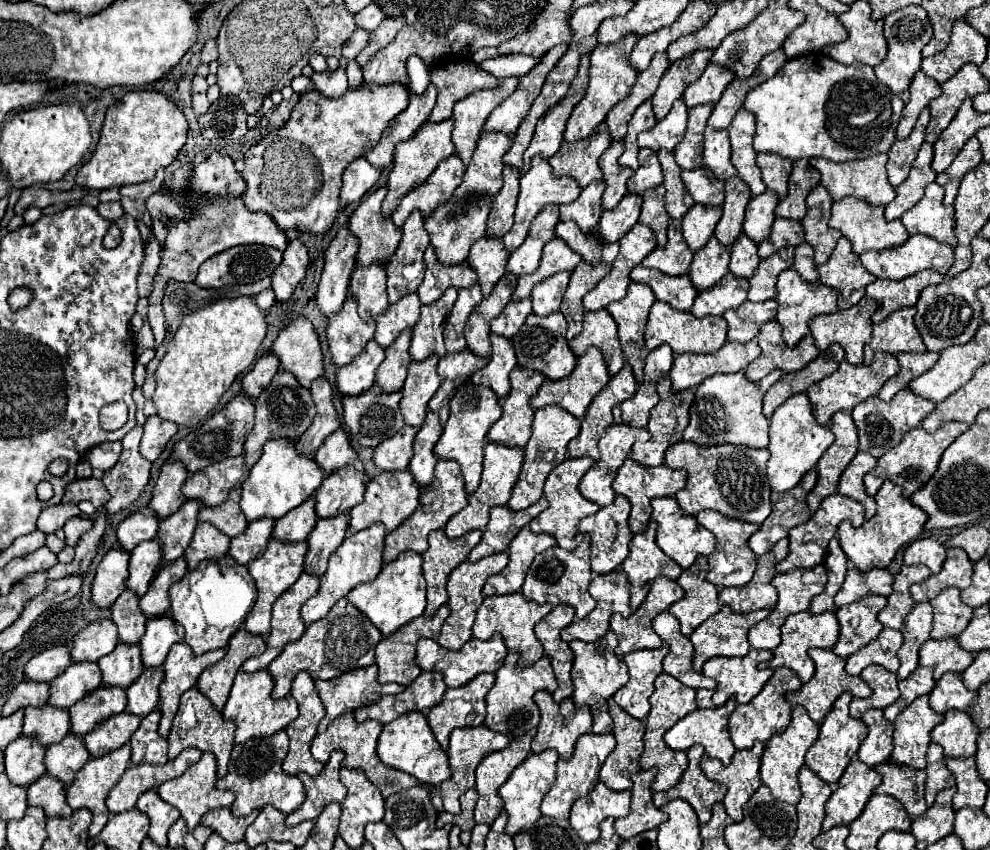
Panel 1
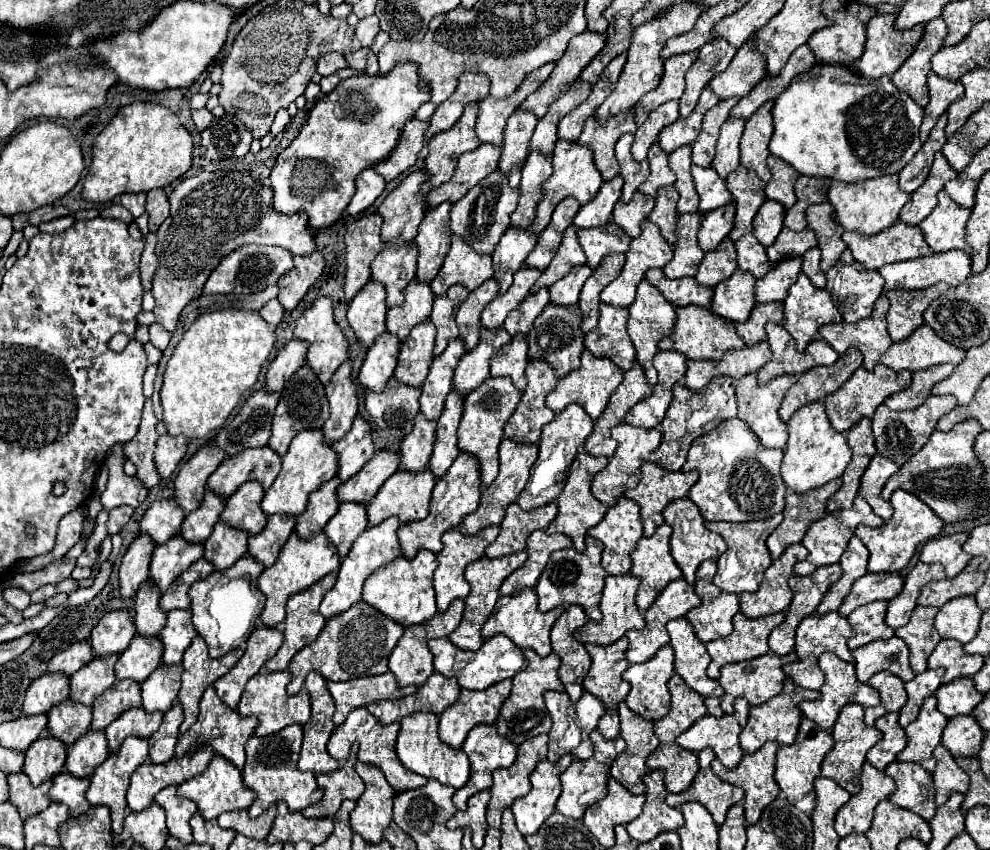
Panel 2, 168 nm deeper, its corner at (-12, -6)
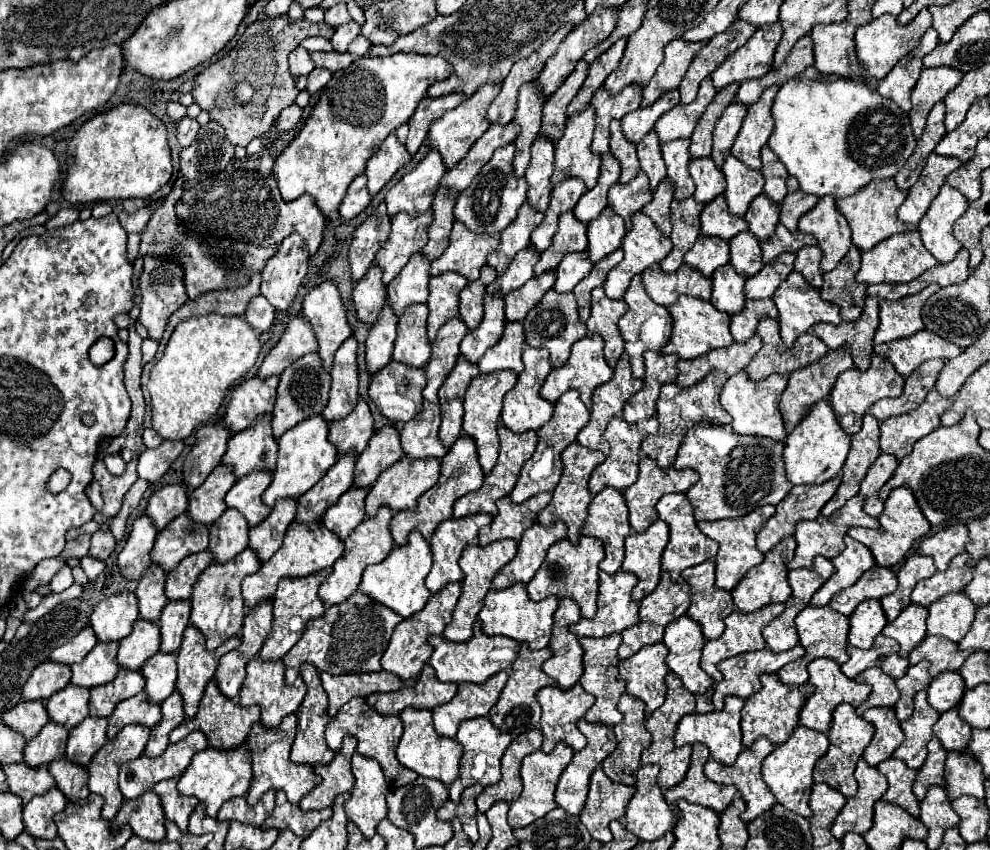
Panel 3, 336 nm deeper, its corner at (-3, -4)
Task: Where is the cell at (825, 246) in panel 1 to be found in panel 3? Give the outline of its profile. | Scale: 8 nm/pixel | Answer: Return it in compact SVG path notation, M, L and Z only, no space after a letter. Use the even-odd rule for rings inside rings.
M831 196L819 198L815 208L803 214L799 220L799 230L817 238L817 246L823 252L823 272L833 270L851 248L851 228L835 208L835 198Z

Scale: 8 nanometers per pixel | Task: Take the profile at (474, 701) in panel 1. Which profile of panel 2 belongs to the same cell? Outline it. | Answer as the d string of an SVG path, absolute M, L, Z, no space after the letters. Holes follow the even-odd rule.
M502 680L486 690L462 690L458 700L440 714L440 738L452 748L460 748L466 734L476 724L494 724L502 702L508 698L512 680Z

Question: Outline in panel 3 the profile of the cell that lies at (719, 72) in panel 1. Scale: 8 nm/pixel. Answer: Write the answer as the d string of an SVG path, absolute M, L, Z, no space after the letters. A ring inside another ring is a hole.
M779 22L757 28L745 46L727 56L727 60L711 74L713 86L723 90L727 84L741 84L751 78L759 78L771 70L773 52L781 40ZM769 32L769 38L767 38Z

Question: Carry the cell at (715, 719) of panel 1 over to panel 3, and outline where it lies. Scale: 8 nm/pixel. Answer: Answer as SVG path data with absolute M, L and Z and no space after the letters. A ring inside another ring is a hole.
M727 696L725 698L725 708L721 712L709 712L709 714L689 714L685 716L677 730L675 730L675 746L685 746L685 744L693 744L693 742L701 742L709 748L711 756L721 762L721 764L733 764L739 756L739 752L743 750L741 748L741 728L739 728L739 712L743 708L743 700L737 698L737 696Z

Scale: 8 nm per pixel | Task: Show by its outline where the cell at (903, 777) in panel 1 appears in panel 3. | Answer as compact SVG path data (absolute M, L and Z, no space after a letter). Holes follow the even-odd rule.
M887 758L883 760L877 770L887 778L889 788L883 794L883 800L889 804L897 804L903 810L907 810L911 816L919 818L919 800L913 794L913 780L917 776L915 770L911 770L905 762L899 758Z

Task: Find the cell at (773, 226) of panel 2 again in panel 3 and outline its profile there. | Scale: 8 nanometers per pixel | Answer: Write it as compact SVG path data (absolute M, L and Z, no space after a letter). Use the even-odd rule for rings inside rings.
M759 194L747 208L745 222L749 224L749 232L759 240L765 242L775 232L779 222L779 204L773 202L769 196Z

